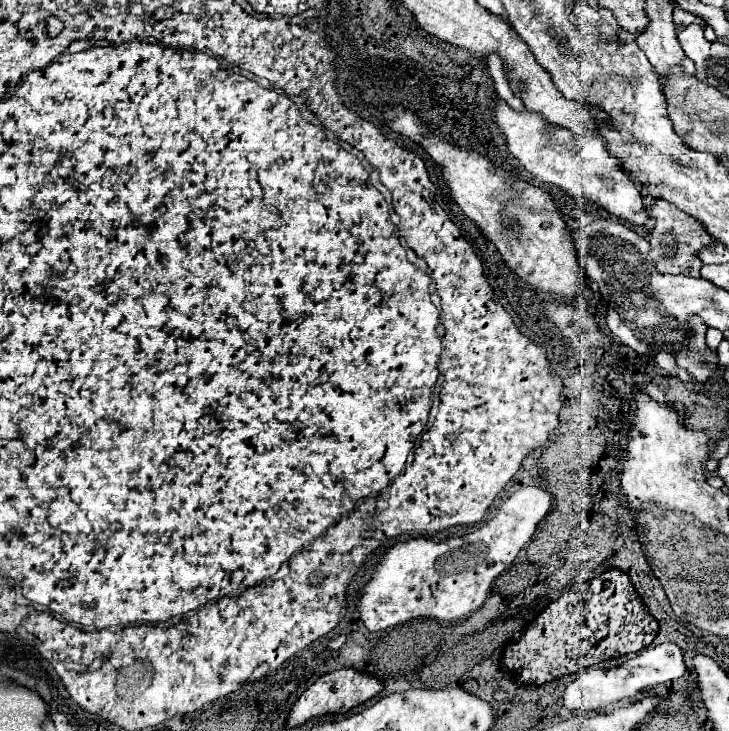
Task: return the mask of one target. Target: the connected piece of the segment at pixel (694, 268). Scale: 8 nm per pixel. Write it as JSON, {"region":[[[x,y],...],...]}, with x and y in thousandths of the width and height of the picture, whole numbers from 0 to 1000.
{"region":[[[894,274],[889,282],[889,293],[894,293],[900,301],[900,312],[892,320],[892,337],[894,337],[892,353],[897,356],[900,369],[905,369],[908,375],[925,375],[925,378],[938,375],[938,378],[960,380],[957,361],[963,358],[960,353],[955,353],[955,342],[974,334],[974,323],[968,320],[966,309],[955,304],[949,295],[927,287],[922,279],[908,274]]]}

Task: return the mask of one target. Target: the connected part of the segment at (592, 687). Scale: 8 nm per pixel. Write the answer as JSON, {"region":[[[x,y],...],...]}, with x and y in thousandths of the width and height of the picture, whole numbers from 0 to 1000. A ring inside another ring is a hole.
{"region":[[[911,878],[903,884],[892,884],[886,889],[878,889],[875,895],[861,897],[850,911],[842,914],[823,914],[812,911],[801,917],[779,941],[774,944],[774,966],[779,971],[790,974],[809,974],[809,971],[823,971],[840,960],[850,960],[856,955],[867,955],[875,947],[900,941],[903,936],[914,936],[922,930],[930,930],[941,919],[941,906],[938,906],[938,892],[933,884],[925,878]]]}

